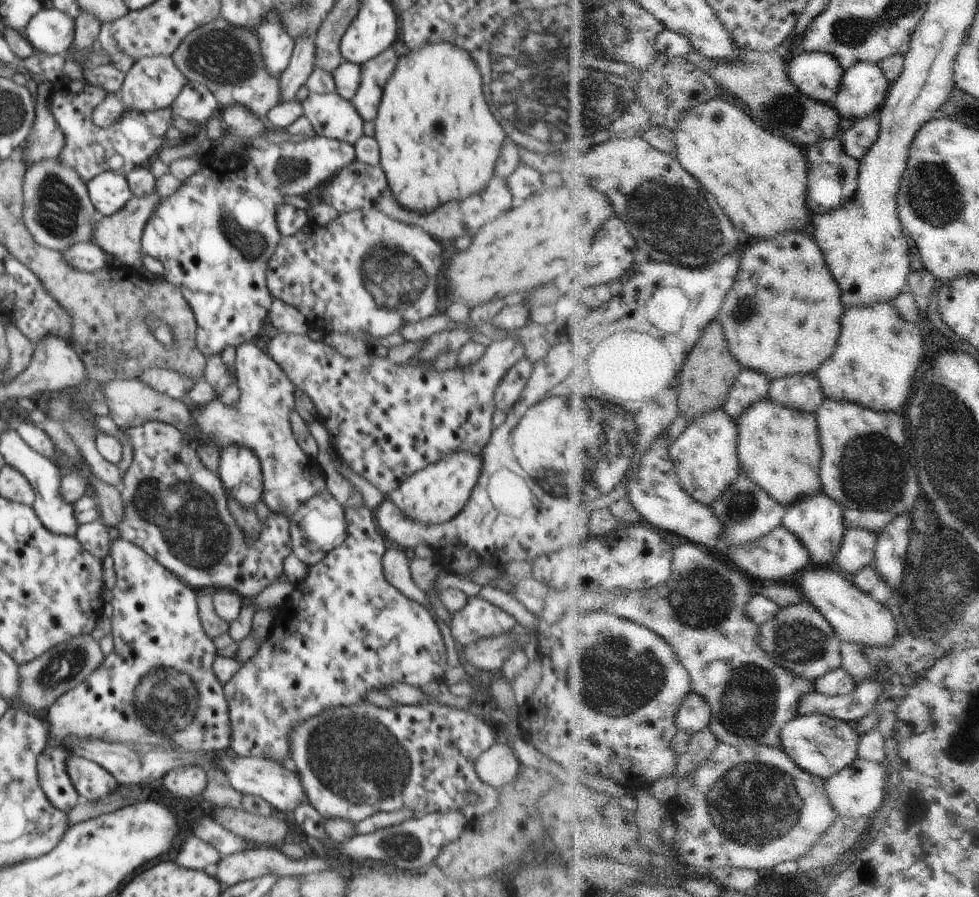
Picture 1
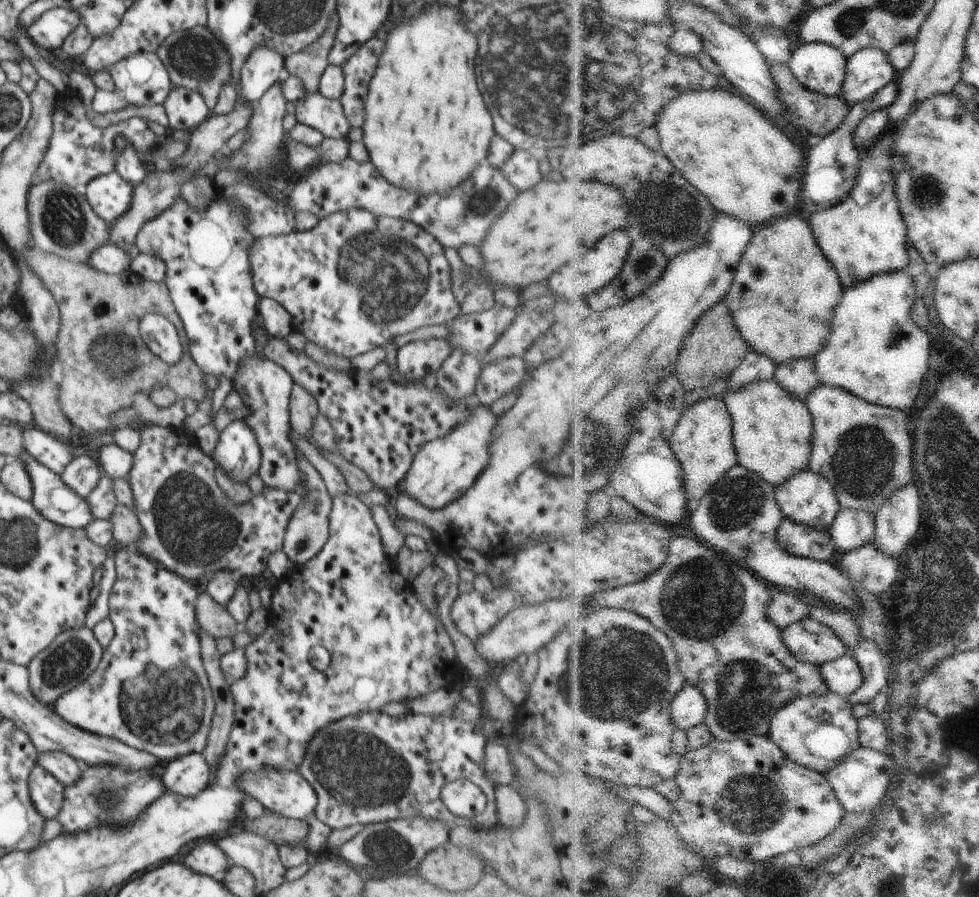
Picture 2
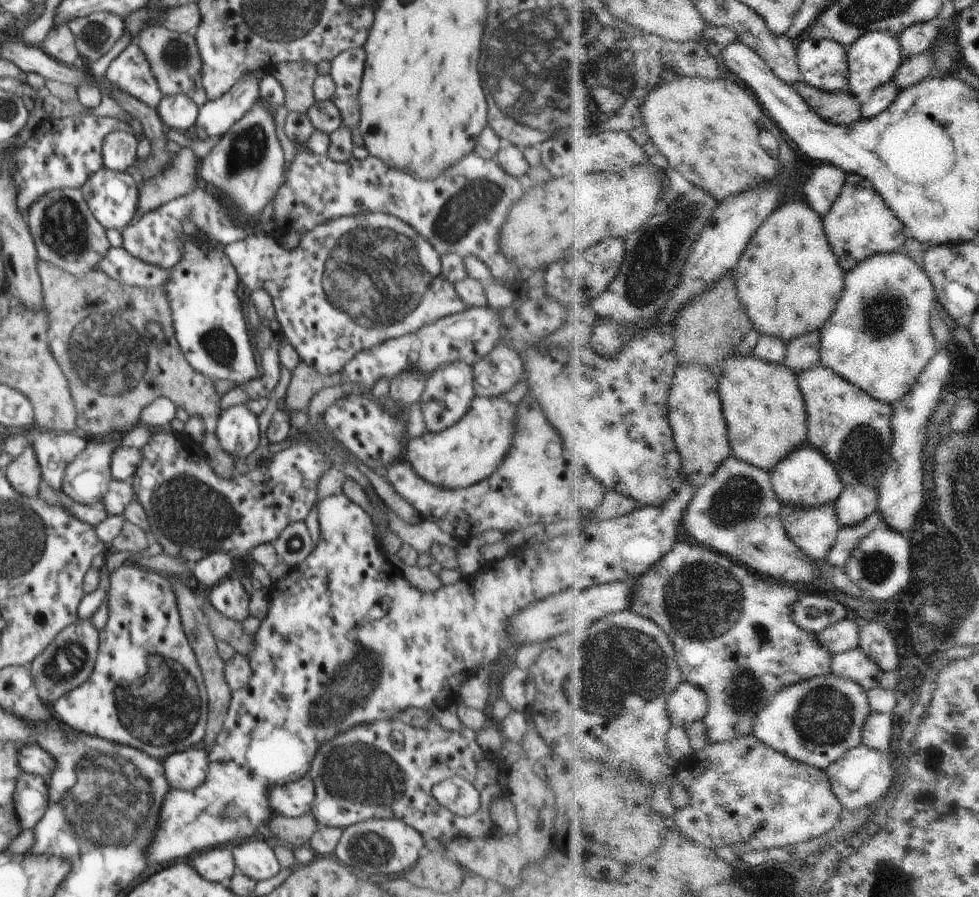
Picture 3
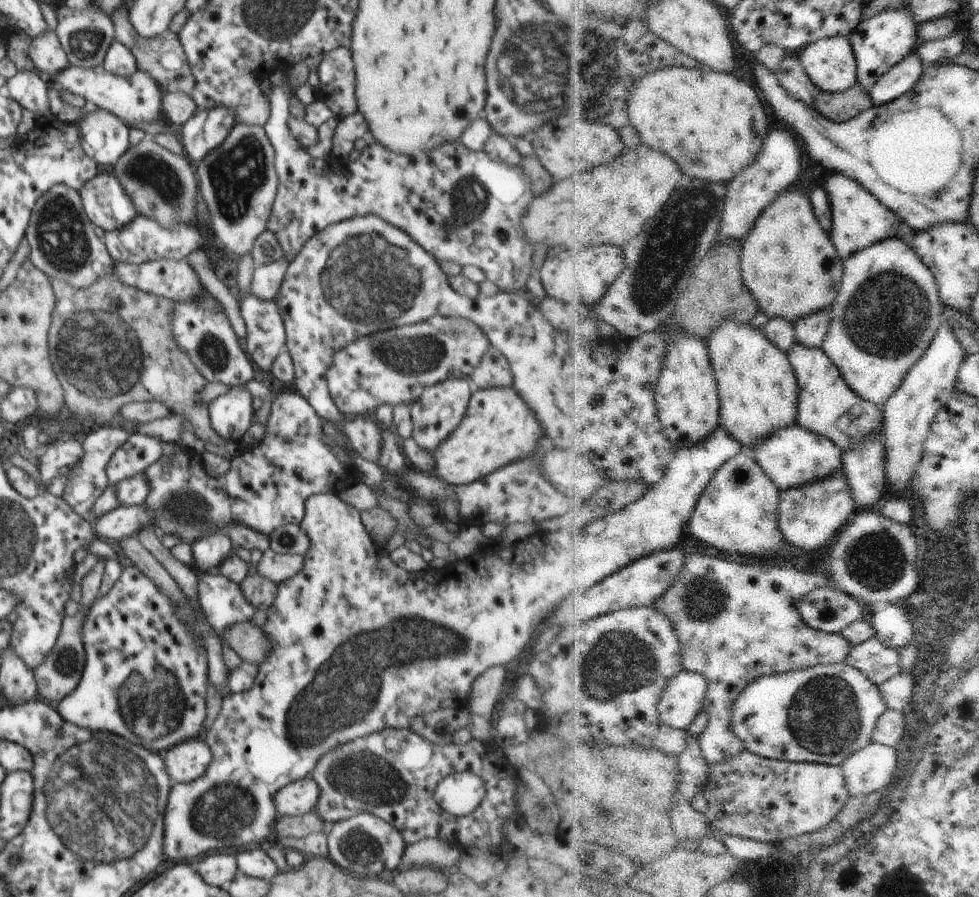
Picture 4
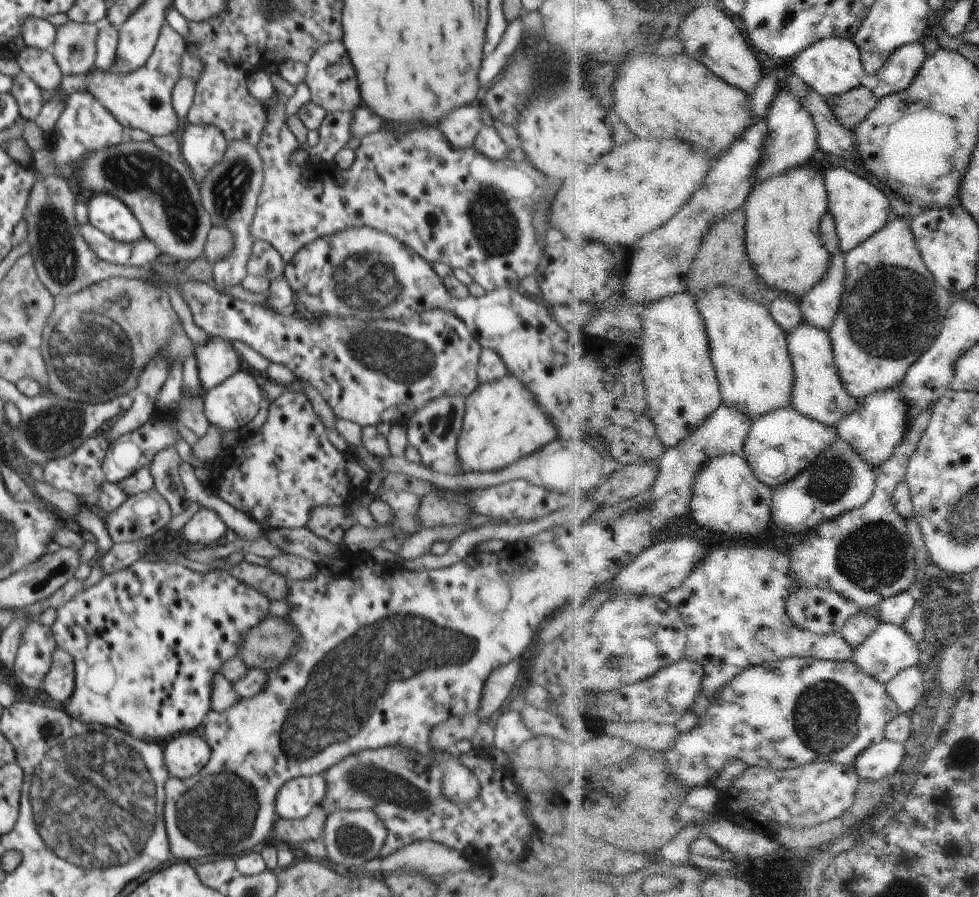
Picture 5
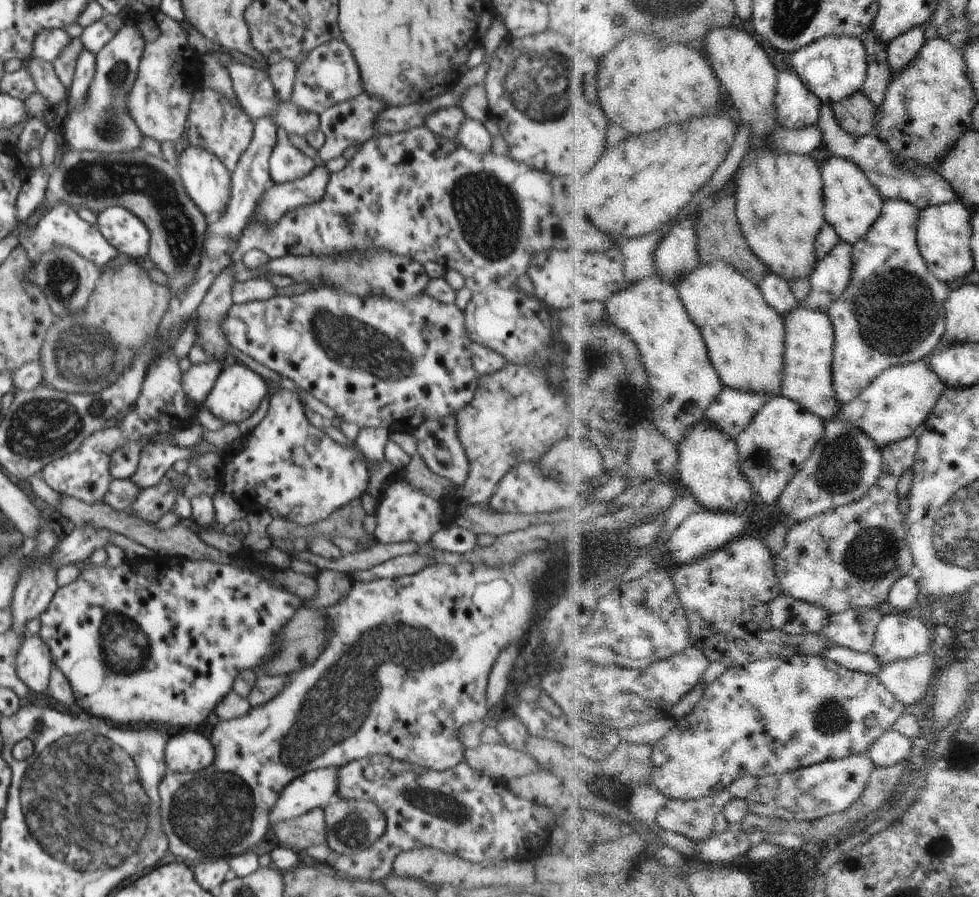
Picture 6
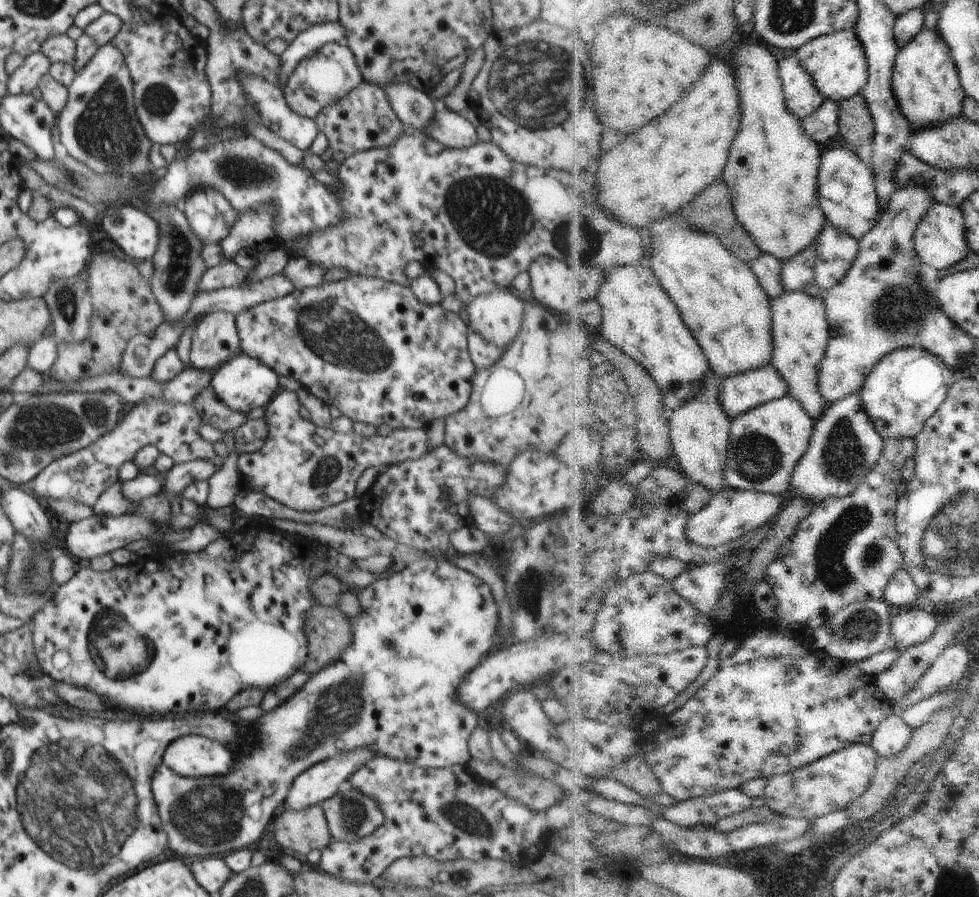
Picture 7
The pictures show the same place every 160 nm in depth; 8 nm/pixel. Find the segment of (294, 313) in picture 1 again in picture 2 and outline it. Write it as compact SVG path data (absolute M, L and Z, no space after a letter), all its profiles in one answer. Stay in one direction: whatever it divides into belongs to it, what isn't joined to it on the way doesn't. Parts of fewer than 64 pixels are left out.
M259 298L257 312L262 319L262 328L274 338L286 338L293 333L292 316L270 298Z

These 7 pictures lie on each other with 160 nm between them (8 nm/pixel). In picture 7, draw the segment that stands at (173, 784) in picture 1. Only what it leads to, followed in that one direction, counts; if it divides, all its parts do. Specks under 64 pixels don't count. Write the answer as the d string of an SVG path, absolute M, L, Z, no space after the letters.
M184 735L166 747L163 763L183 777L213 777L230 772L235 759L232 754L221 742Z

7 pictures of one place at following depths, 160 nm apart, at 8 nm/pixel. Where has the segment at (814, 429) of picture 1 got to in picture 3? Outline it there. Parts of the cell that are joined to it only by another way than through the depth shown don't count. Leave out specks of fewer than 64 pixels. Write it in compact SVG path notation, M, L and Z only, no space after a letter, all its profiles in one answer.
M739 354L730 357L721 367L718 367L715 372L720 372L722 370L722 380L721 380L721 395L725 402L726 418L729 420L729 427L731 432L731 441L733 442L733 447L735 450L735 455L750 464L756 465L761 469L766 469L771 473L776 470L776 467L780 463L784 463L790 455L794 454L803 446L809 444L809 406L805 397L805 392L801 387L800 376L798 376L793 370L788 368L788 365L774 364L759 358L756 358L754 354L750 354L745 358L739 356Z

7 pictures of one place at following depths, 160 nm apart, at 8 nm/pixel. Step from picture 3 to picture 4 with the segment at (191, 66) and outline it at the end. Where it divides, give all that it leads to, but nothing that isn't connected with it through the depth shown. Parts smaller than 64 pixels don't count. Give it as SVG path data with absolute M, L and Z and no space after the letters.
M130 4L120 6L113 14L110 14L110 22L114 24L115 41L126 46L132 56L134 56L137 68L141 72L146 72L150 76L154 76L154 80L158 82L162 93L166 94L173 91L181 91L184 88L184 78L190 78L191 69L189 68L186 52L179 42L178 35L171 33L163 34L156 39L144 39L138 36L137 31L132 28L132 24L128 21L128 11Z

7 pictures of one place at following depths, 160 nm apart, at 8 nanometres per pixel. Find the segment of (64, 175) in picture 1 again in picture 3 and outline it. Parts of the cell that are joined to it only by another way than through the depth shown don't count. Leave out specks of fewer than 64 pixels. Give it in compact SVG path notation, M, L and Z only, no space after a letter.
M80 189L52 190L30 206L26 220L38 258L62 268L76 278L82 278L97 268L111 248L107 230L92 216Z

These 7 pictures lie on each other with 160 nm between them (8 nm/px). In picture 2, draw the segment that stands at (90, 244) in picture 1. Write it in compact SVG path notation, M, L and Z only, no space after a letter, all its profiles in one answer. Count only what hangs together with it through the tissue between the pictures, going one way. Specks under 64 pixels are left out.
M108 242L90 254L87 266L112 275L123 274L130 270L131 260L128 252L116 246L114 242Z

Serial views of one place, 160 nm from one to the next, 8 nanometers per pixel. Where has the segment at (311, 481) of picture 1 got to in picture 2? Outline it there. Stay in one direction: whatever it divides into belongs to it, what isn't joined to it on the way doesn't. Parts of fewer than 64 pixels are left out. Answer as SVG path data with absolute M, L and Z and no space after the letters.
M257 355L240 362L240 370L233 378L234 389L244 394L244 403L251 407L250 415L244 420L254 430L261 450L260 468L257 474L265 486L285 492L292 492L300 482L305 481L305 475L296 462L294 444L288 438L288 433L291 432L288 402L292 386L293 379L284 368L268 358L260 358Z

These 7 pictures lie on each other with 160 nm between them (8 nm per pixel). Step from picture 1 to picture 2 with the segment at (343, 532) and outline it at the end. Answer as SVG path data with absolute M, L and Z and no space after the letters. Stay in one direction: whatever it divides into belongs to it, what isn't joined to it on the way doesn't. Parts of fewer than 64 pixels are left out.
M293 430L288 433L290 442L294 444L294 450L296 450L296 462L298 468L303 471L305 475L305 484L308 488L308 494L304 496L304 500L301 500L302 504L296 508L291 520L289 521L286 533L284 534L284 541L282 544L282 552L290 558L296 566L302 566L308 560L311 560L326 544L328 540L328 514L330 514L330 508L332 508L332 500L326 486L324 486L324 480L320 478L320 474L316 471L316 468L308 462L302 449L298 448L295 444L293 437Z

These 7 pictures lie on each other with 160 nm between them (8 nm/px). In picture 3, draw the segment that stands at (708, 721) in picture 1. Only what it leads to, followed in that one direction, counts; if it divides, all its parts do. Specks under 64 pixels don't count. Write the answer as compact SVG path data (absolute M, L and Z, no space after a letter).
M685 681L670 699L669 714L674 725L692 727L709 715L708 693L702 687Z

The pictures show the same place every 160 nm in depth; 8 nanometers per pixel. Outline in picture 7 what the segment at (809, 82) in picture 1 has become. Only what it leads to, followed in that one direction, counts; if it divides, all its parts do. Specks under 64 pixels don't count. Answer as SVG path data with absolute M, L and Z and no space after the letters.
M844 29L821 36L795 54L805 65L806 70L813 74L818 88L827 99L841 103L863 94L865 88L869 86L869 56L857 29Z

